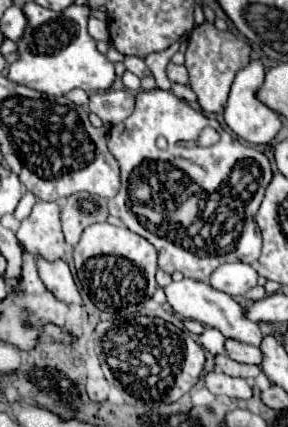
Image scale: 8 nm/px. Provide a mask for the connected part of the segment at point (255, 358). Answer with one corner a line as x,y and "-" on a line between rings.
228,338
226,340
226,352
228,352
228,358
232,358
240,364
254,364
254,366
262,364
260,348
250,346
250,344
242,344
242,342
236,342
236,340

